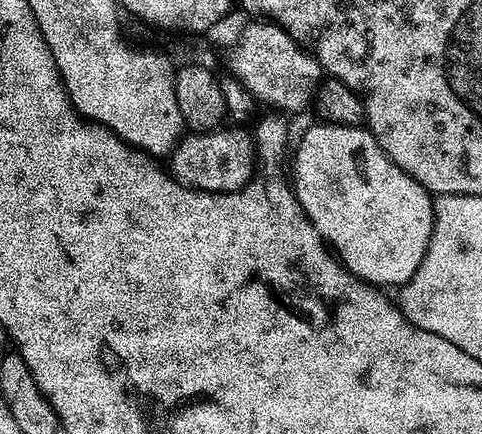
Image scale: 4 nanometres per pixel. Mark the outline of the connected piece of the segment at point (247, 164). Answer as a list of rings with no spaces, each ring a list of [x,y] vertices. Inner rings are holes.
[[[219,128],[205,134],[187,133],[169,155],[169,173],[191,190],[207,190],[209,194],[227,194],[244,188],[255,177],[254,142],[246,128]]]

